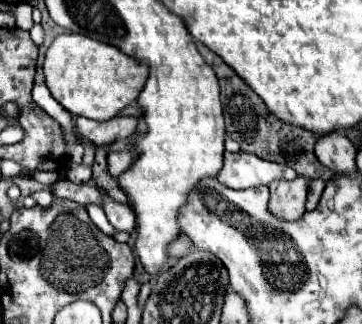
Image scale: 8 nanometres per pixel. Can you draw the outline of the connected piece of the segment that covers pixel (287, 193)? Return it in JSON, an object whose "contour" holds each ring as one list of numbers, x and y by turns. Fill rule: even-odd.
{"contour":[[297,177,293,181,273,181,269,185,271,199,269,211,281,219,297,219,303,213,303,201,309,191,307,177]]}

